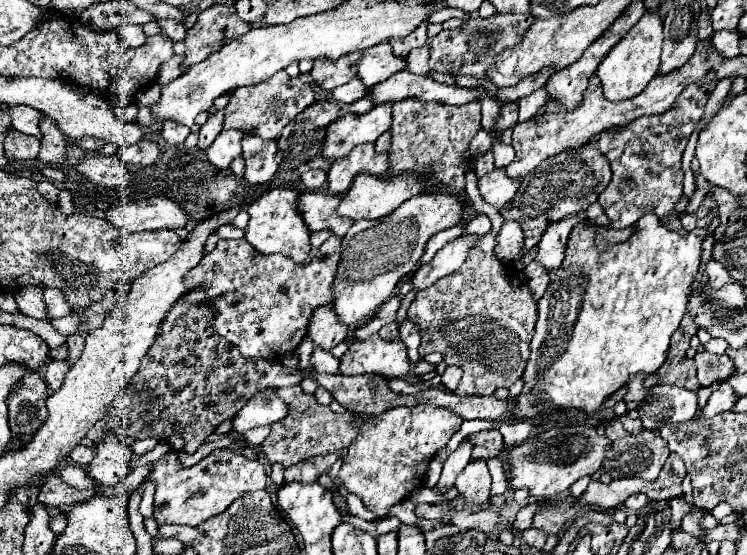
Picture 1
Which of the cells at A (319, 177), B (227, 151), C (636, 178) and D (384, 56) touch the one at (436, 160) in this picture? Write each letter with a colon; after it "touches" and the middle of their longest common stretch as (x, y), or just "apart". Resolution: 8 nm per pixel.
A: apart
B: apart
C: apart
D: apart

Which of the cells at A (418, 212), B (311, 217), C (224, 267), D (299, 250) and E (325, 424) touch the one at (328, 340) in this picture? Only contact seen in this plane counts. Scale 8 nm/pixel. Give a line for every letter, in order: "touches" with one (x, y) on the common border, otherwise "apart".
A: touches (336, 316)
B: apart
C: touches (307, 326)
D: apart
E: apart

